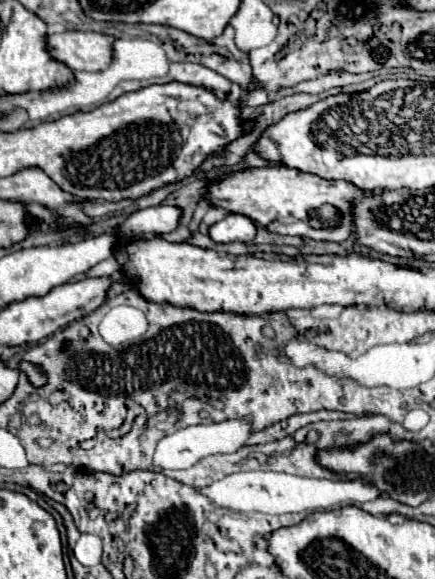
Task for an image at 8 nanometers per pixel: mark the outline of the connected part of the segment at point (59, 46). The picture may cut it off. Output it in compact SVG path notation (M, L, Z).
M65 30L63 34L49 34L47 48L51 58L63 62L71 70L99 72L111 62L111 36L97 32Z

